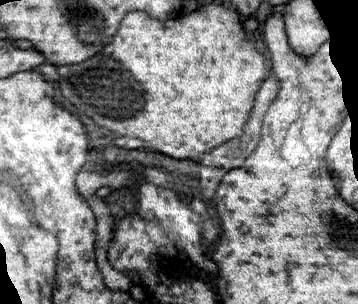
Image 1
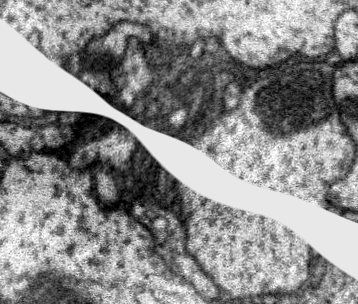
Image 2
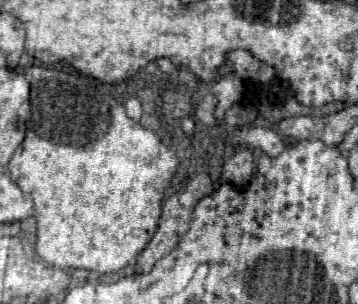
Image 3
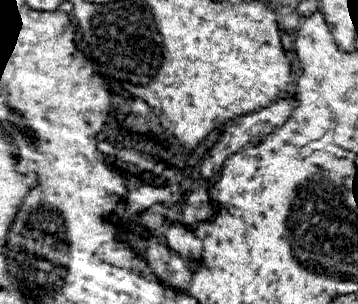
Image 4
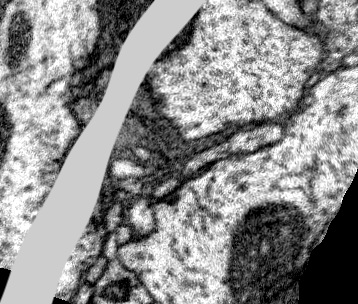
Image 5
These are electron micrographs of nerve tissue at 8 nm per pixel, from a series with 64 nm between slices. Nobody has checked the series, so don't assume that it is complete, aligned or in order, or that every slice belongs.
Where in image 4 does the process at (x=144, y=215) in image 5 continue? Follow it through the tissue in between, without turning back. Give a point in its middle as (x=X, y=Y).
(x=181, y=239)

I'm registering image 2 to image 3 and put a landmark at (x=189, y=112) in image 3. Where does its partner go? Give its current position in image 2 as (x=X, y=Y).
(x=170, y=107)

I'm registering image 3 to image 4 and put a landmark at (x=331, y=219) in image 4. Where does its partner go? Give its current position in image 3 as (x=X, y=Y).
(x=274, y=291)

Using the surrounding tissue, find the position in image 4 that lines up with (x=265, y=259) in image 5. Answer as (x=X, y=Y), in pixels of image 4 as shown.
(x=321, y=219)

